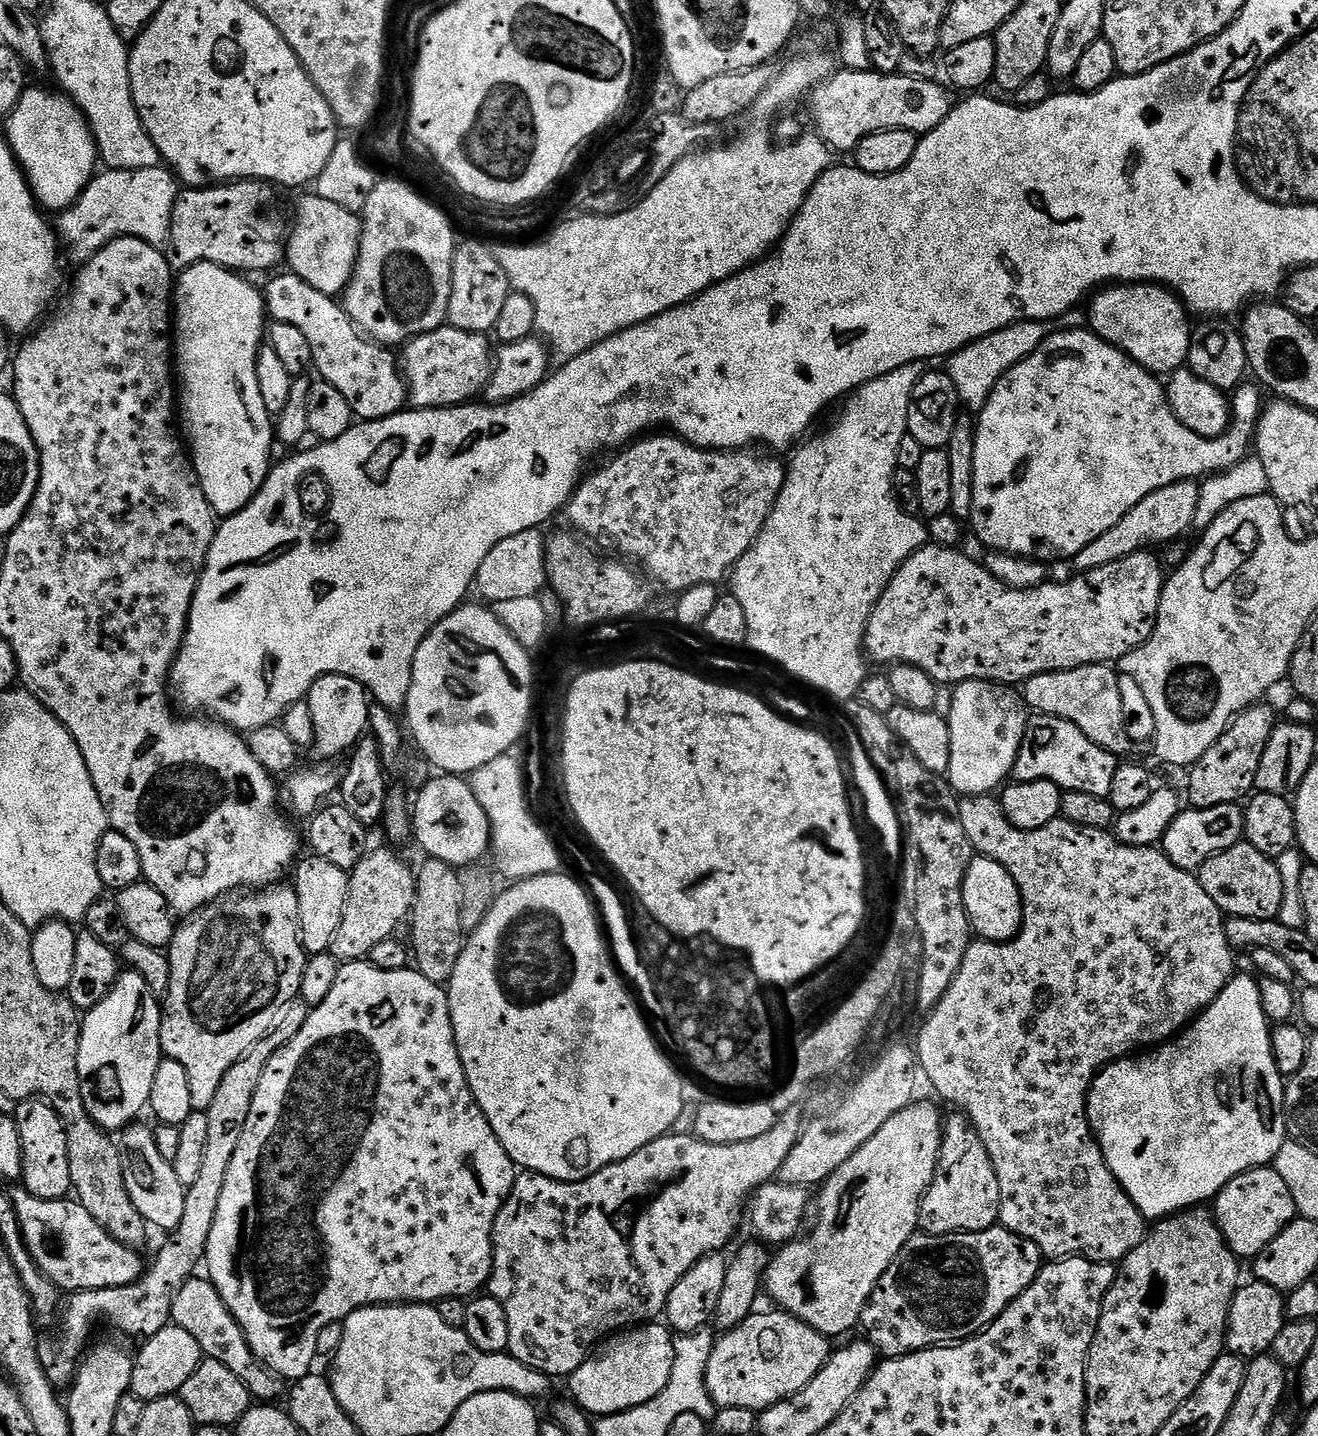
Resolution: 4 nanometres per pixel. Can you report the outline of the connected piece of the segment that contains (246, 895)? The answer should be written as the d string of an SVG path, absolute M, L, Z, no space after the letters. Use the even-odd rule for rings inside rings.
M281 882L279 884L273 884L266 888L261 888L259 890L252 891L237 891L235 894L222 894L214 902L210 902L204 908L199 908L198 911L193 912L191 916L187 917L177 927L172 943L168 945L167 949L168 961L170 962L170 990L168 995L163 997L162 1000L162 1015L160 1018L160 1051L165 1057L174 1062L179 1062L182 1067L186 1070L186 1075L190 1077L190 1102L192 1103L193 1109L197 1112L207 1112L210 1102L214 1102L214 1094L218 1091L218 1085L222 1082L222 1078L226 1074L226 1070L230 1070L230 1066L234 1066L234 1062L241 1060L244 1055L252 1049L252 1047L257 1044L262 1038L266 1038L266 1034L272 1030L275 1026L277 1020L280 1019L282 1010L285 1006L289 1004L292 1000L297 999L300 994L300 987L302 986L302 974L304 973L304 967L309 958L309 953L305 952L302 942L300 941L300 919L298 918L298 894L296 893L295 887L291 883Z

